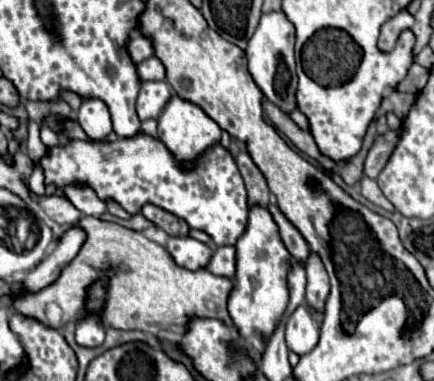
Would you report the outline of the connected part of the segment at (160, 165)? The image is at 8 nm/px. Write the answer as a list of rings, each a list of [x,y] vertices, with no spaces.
[[[145,132],[115,142],[69,140],[49,148],[39,166],[45,172],[45,186],[89,186],[101,200],[115,200],[129,214],[137,214],[145,204],[153,204],[185,220],[189,228],[203,230],[219,248],[233,246],[247,228],[247,190],[233,154],[219,142],[195,158],[191,170],[175,160],[159,138]]]

